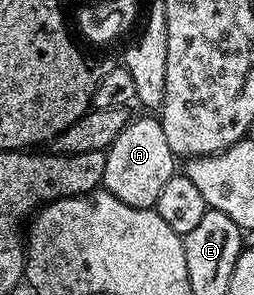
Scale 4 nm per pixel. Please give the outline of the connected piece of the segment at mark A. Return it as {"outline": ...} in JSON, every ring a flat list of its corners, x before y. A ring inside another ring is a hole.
{"outline":[[154,116,146,117,150,118,131,117,120,136,112,140,109,150,105,151,102,186,112,196,116,196,116,200,124,200,124,204,132,208,149,210,157,207,164,184,168,184,168,180,176,172,176,155,172,148,168,148,161,121]]}

